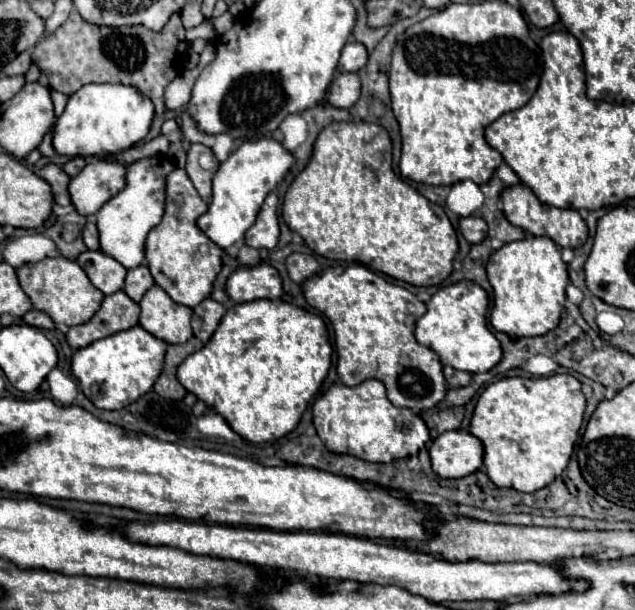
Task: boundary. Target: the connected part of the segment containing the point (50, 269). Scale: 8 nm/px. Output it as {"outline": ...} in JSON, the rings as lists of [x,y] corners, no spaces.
{"outline":[[[46,257],[38,263],[26,263],[18,267],[18,279],[24,293],[30,297],[32,305],[38,311],[44,311],[46,315],[50,315],[56,325],[62,323],[62,325],[74,327],[74,325],[86,323],[92,319],[92,315],[100,309],[104,301],[104,293],[90,283],[84,269],[76,261],[70,261],[64,257],[58,257],[58,259]]]}

